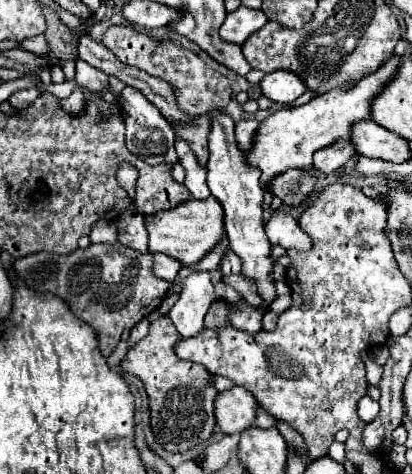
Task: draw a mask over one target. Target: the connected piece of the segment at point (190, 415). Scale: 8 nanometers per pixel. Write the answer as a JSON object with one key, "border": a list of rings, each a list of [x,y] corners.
{"border":[[[160,316],[156,322],[150,324],[148,336],[132,346],[120,362],[120,368],[124,372],[134,374],[144,382],[150,400],[148,406],[152,432],[156,436],[156,442],[172,454],[188,452],[214,434],[214,398],[218,394],[212,378],[208,378],[208,372],[200,370],[200,364],[184,362],[174,354],[172,346],[178,340],[180,334],[176,332],[174,324],[168,320],[168,316]]]}

